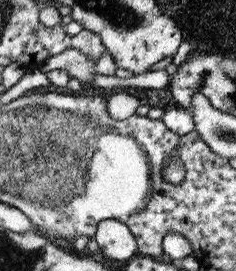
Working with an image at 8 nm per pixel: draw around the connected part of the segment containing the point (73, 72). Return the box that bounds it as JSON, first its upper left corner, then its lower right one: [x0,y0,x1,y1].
[37,48,95,85]

